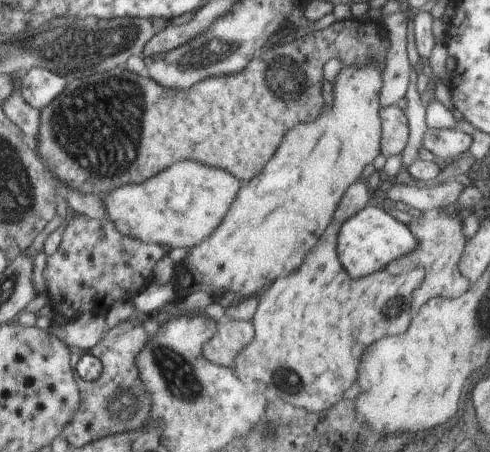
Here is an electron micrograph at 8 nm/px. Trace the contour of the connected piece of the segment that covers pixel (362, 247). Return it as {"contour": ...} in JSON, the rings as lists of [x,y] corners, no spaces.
{"contour":[[[367,204],[339,228],[337,253],[350,278],[362,278],[376,271],[385,270],[392,261],[411,253],[418,243],[418,239],[404,223],[384,209]]]}

